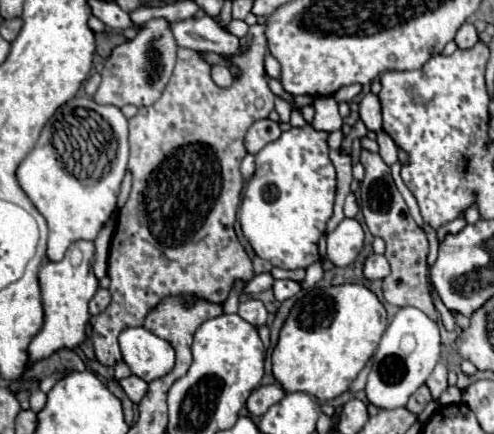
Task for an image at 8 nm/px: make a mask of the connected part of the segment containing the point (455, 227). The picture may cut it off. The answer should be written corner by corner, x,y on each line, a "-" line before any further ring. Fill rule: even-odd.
458,217
454,221
451,221
447,226
443,226
439,229
438,238
439,242
442,242
446,234
457,234
467,225
467,222
464,217

